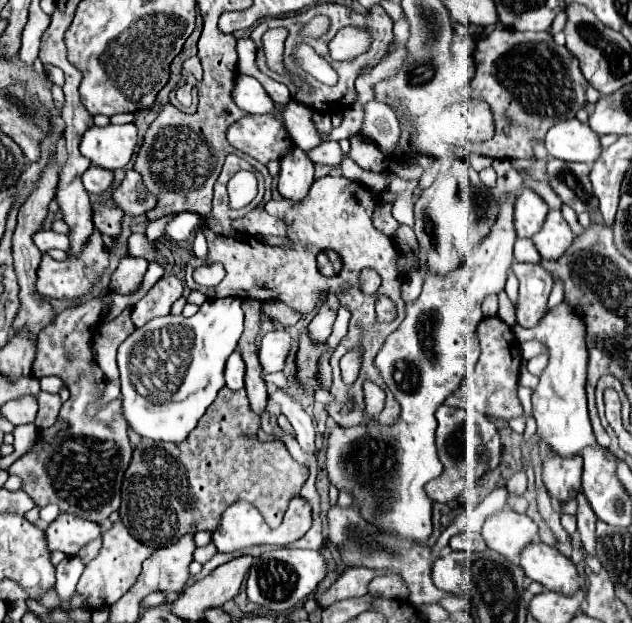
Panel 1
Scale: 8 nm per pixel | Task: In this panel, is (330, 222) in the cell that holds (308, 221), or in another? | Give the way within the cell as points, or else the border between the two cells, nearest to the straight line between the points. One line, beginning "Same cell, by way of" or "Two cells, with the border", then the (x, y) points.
Same cell, by way of (319, 220)

